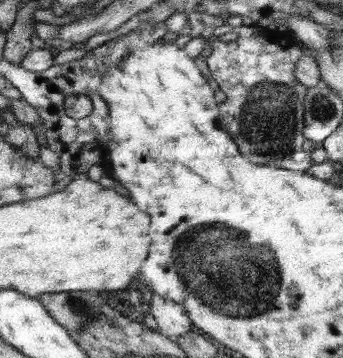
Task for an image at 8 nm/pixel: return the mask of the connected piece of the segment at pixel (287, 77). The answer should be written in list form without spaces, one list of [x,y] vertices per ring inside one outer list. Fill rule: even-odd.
[[[227,23],[213,31],[212,53],[205,62],[211,71],[211,78],[218,83],[220,90],[226,94],[226,100],[219,105],[220,127],[230,134],[238,144],[240,151],[252,162],[265,166],[303,171],[306,173],[312,163],[310,154],[316,144],[304,137],[304,100],[307,88],[296,79],[295,67],[304,49],[290,40],[290,35],[282,29],[261,29],[257,25],[231,27]],[[226,33],[236,33],[232,41],[222,41],[220,37]]]

